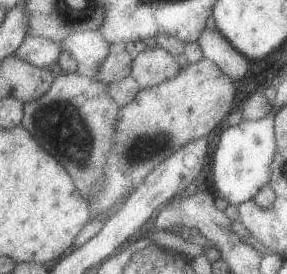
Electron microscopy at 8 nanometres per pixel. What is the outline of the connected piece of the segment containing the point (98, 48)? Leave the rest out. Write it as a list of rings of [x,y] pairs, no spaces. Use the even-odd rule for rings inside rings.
[[[100,29],[74,32],[60,43],[63,45],[63,49],[71,51],[71,54],[76,58],[76,63],[78,63],[76,72],[94,79],[96,79],[99,74],[105,59],[115,49]]]

